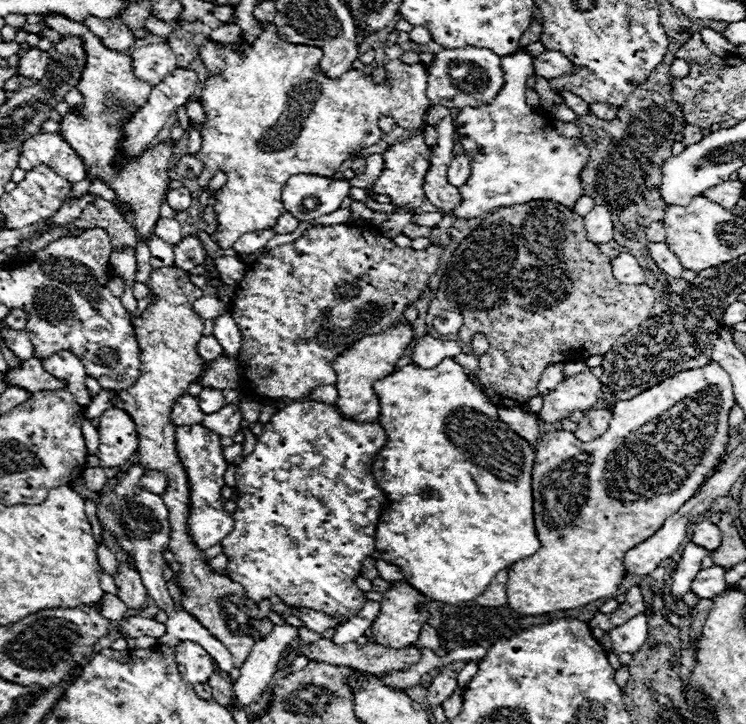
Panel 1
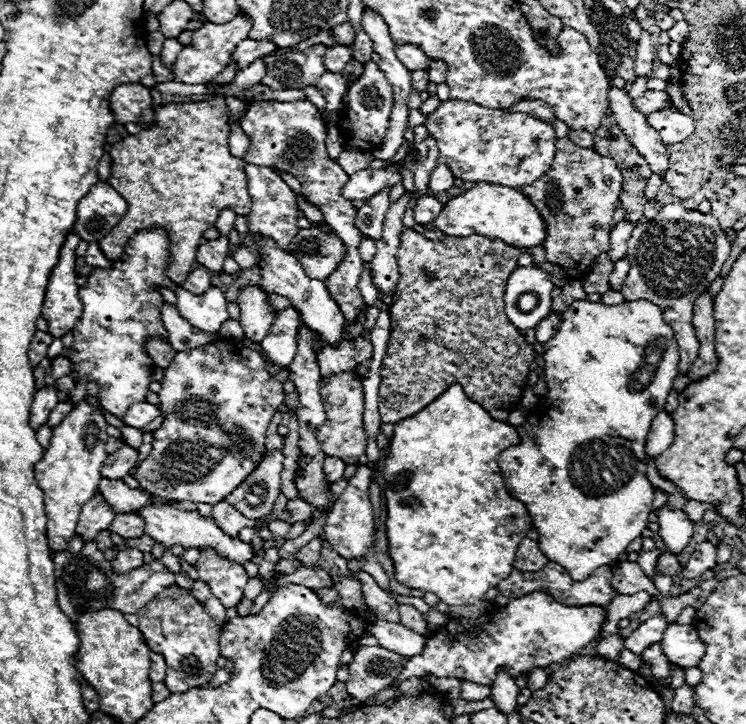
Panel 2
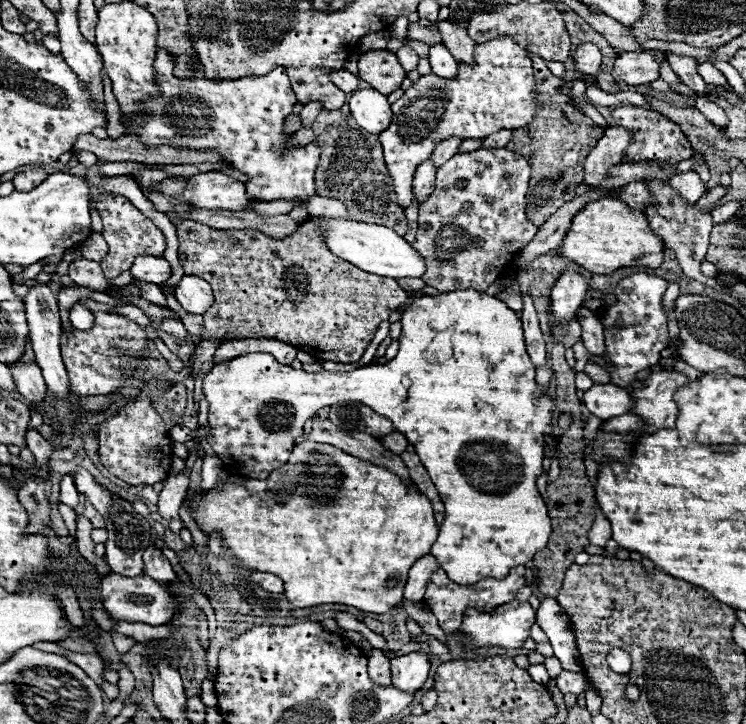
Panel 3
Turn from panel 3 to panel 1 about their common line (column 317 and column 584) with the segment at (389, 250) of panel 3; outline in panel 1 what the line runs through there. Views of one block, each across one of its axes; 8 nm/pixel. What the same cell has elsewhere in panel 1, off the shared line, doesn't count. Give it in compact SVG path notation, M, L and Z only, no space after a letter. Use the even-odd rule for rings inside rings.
M594 206L594 210L584 216L584 224L586 224L586 232L588 232L590 240L594 240L594 244L612 240L614 224L612 224L612 214L608 212L606 206Z

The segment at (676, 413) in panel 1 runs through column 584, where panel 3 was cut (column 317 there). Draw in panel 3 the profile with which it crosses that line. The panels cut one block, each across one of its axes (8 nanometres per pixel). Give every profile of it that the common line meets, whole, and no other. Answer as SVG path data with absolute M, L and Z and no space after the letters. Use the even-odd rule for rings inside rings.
M298 444L288 462L282 464L280 468L276 468L266 480L242 480L242 478L230 478L230 482L226 484L224 490L208 490L206 494L198 494L194 498L194 502L188 500L188 506L192 506L190 512L198 524L200 530L204 530L206 534L220 530L222 532L222 542L226 548L230 548L230 552L242 562L240 566L246 566L250 570L256 572L272 572L276 576L280 576L284 580L284 594L288 598L288 602L292 602L296 608L310 608L310 606L320 606L320 604L346 604L346 606L354 606L358 610L364 612L374 612L374 614L384 614L390 608L394 608L396 604L402 602L402 594L404 594L404 584L408 578L408 570L410 566L420 558L426 556L430 546L434 544L436 536L438 536L438 526L434 522L434 514L432 514L432 504L430 500L418 490L416 484L410 484L406 480L402 480L400 476L396 476L394 472L390 472L388 468L370 464L368 460L360 460L354 458L346 452L342 452L340 448L334 448L330 444Z

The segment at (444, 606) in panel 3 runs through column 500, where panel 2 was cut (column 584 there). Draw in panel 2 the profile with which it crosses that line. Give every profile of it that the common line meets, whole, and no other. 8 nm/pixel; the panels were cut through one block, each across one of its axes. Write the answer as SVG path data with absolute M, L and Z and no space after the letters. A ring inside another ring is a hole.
M548 562L542 570L538 572L518 572L516 568L512 570L512 574L502 580L496 588L502 596L510 596L510 598L522 598L530 592L546 592L554 598L560 600L560 604L566 604L566 606L586 606L586 604L598 604L598 606L606 606L612 602L614 598L614 592L612 592L612 586L610 586L610 580L612 580L612 568L610 566L602 566L602 568L596 568L586 580L582 582L574 582L570 578L570 574L556 562Z

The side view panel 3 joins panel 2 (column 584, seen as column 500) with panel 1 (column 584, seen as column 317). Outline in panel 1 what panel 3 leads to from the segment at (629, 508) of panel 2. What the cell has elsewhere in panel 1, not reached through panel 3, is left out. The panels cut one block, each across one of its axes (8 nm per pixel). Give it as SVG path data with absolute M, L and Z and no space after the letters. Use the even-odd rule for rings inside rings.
M582 372L576 376L564 378L550 394L544 396L544 406L538 412L538 418L548 424L562 422L574 410L590 410L600 396L602 382L592 372Z

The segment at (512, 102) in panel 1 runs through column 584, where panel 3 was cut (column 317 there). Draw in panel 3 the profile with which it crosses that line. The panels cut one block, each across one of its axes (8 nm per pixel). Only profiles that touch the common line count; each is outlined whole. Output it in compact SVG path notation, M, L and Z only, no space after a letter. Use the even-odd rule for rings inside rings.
M158 50L158 58L154 62L156 68L156 84L160 86L160 96L142 104L146 110L150 112L140 112L134 116L124 116L124 124L128 132L136 132L140 142L156 148L156 146L174 146L174 148L190 148L190 150L218 150L224 156L224 162L232 164L236 170L244 172L250 176L250 180L246 182L246 192L250 198L256 200L294 200L294 198L308 198L316 194L314 188L314 170L318 166L318 158L320 158L320 148L316 142L304 146L304 148L296 148L290 152L280 154L284 142L288 140L288 136L282 134L282 126L284 126L284 118L288 114L292 114L292 108L296 104L296 96L292 92L288 74L282 66L278 66L276 70L272 70L270 74L256 78L256 76L248 76L248 78L240 78L240 80L220 80L220 82L212 82L212 80L204 80L204 72L202 70L194 70L194 78L190 80L178 80L172 74L174 68L174 60L166 50ZM134 118L142 120L142 126L136 128L132 124Z

